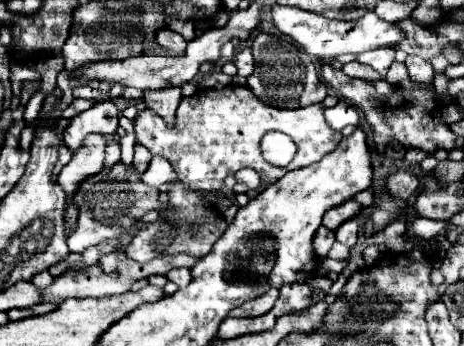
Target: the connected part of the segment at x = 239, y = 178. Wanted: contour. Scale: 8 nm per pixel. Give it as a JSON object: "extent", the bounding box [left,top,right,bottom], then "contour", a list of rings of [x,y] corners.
{"extent":[234,168,260,190],"contour":[[[242,168],[242,170],[238,170],[238,172],[234,174],[234,178],[236,178],[236,182],[246,184],[250,190],[256,190],[256,188],[260,186],[260,176],[258,176],[258,172],[252,170],[252,168]]]}

